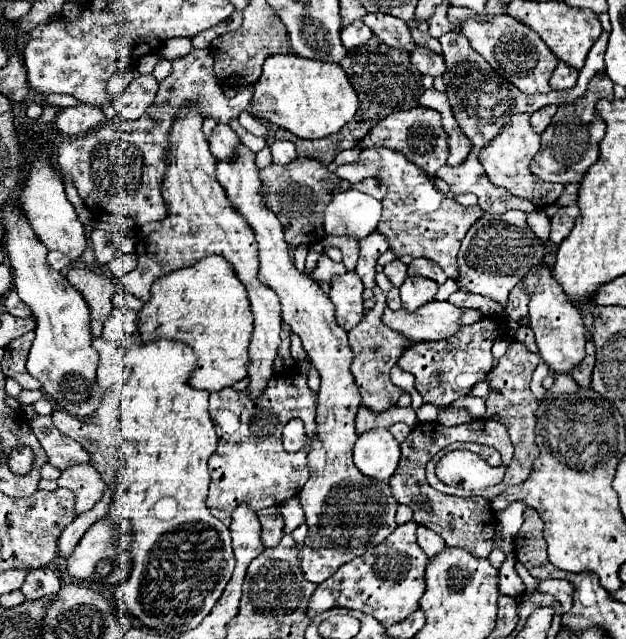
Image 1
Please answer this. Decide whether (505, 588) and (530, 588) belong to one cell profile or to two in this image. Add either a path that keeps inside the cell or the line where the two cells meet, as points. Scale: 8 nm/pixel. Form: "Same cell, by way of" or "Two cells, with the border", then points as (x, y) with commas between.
Two cells, with the border (518, 561), (515, 564), (515, 570), (522, 579), (523, 583), (525, 584), (525, 593)

